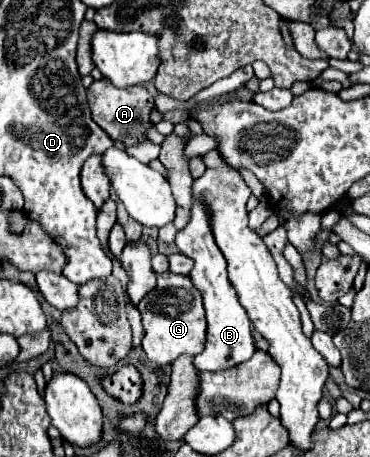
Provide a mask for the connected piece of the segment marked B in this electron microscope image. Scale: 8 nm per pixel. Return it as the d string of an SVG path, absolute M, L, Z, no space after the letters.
M193 196L193 208L191 208L191 220L183 230L177 232L175 244L177 248L195 260L193 270L189 272L193 284L203 294L203 304L207 312L207 344L205 350L193 358L193 364L199 372L203 370L225 370L231 366L237 366L245 360L249 360L255 352L253 336L251 336L251 322L247 312L241 308L237 294L227 278L227 262L223 260L223 254L219 252L219 246L215 244L215 236L211 236L211 216L209 208L203 200Z

